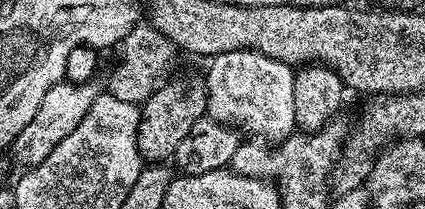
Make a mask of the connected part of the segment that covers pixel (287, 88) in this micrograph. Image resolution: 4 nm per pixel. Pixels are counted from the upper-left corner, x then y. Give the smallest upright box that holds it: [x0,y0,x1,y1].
[201,51,297,148]

